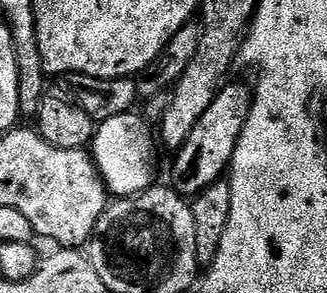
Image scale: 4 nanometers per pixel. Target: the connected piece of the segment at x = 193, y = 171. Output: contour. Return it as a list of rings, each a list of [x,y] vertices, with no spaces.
[[[227,82],[212,98],[212,106],[204,110],[200,122],[188,134],[184,146],[180,146],[174,153],[174,181],[172,187],[179,196],[193,198],[201,194],[205,188],[212,186],[212,182],[223,179],[227,175],[226,167],[233,162],[234,156],[239,155],[240,145],[238,139],[244,130],[244,122],[250,116],[252,103],[252,88],[248,83],[233,84]]]

